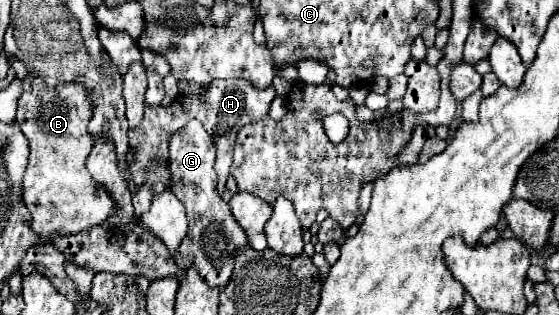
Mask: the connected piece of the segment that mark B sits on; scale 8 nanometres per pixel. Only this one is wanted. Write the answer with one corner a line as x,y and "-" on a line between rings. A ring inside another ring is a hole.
28,75
24,79
24,91
18,99
18,113
16,121
22,127
22,133
26,135
30,143
30,161
26,167
24,175
24,185
22,185
22,195
28,211
32,213
32,229
40,235
40,241
50,241
54,233
60,235
72,235
82,229
94,227
110,219
120,211
120,205
112,199
112,195
100,187
92,175
86,169
86,159
92,151
92,135
88,133
86,123
90,123
92,117
92,99
88,99
90,93
84,83
72,81
72,83
58,83
50,87
44,79

